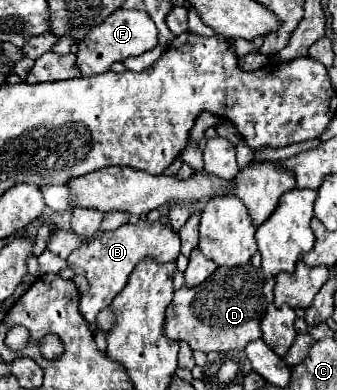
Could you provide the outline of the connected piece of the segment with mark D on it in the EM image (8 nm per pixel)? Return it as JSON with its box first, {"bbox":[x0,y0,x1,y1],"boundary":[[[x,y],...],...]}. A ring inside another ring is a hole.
{"bbox":[165,264,275,352],"boundary":[[[251,264],[239,268],[217,268],[203,284],[195,288],[183,286],[167,306],[165,336],[169,340],[187,342],[191,350],[199,352],[229,352],[243,350],[249,342],[261,338],[259,322],[269,302],[273,302],[275,278],[263,278],[259,268]]]}

